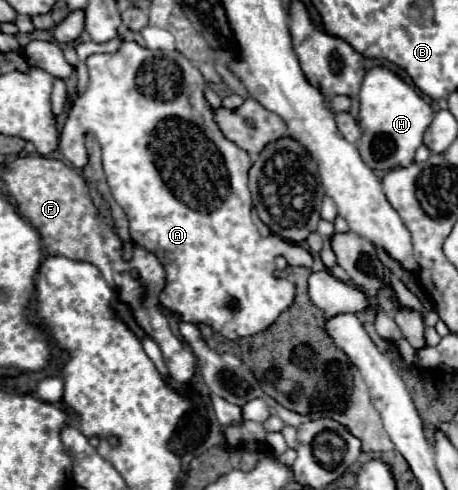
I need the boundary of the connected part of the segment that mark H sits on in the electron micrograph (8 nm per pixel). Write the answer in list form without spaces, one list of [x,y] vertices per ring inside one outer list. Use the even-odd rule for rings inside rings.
[[[376,65],[366,71],[360,87],[360,127],[362,137],[358,139],[358,151],[362,161],[370,169],[388,171],[396,165],[410,165],[416,149],[422,145],[422,135],[432,123],[432,107],[392,69]]]

